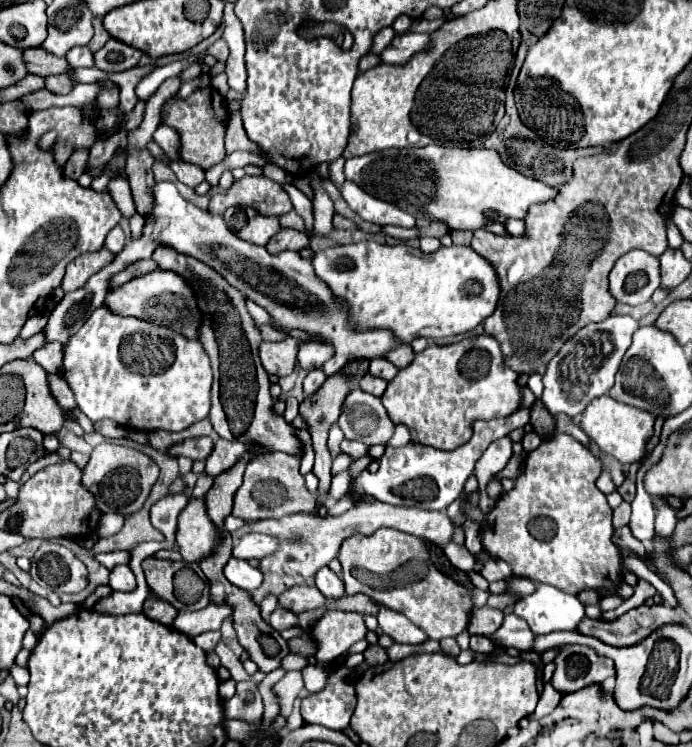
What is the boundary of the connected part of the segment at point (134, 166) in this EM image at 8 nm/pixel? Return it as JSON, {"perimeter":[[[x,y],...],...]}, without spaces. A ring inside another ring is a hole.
{"perimeter":[[[128,151],[128,161],[126,161],[126,175],[130,179],[132,187],[132,197],[136,211],[140,215],[148,215],[152,211],[152,187],[154,187],[154,177],[152,177],[152,163],[154,157],[150,151]]]}

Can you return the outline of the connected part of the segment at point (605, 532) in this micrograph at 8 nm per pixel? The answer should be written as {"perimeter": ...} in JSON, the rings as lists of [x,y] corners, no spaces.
{"perimeter":[[[558,433],[544,439],[538,449],[528,453],[514,489],[502,493],[494,509],[486,515],[480,531],[484,549],[490,553],[490,557],[506,561],[514,575],[534,583],[552,585],[568,595],[578,595],[586,589],[618,589],[622,581],[622,555],[612,543],[612,509],[606,495],[596,487],[600,473],[602,463],[570,435]]]}

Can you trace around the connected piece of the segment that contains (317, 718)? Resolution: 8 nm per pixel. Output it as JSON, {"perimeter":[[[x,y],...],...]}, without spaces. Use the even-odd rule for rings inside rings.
{"perimeter":[[[338,679],[328,681],[318,693],[308,693],[302,699],[302,717],[306,723],[316,723],[328,729],[344,731],[356,707],[354,685]]]}

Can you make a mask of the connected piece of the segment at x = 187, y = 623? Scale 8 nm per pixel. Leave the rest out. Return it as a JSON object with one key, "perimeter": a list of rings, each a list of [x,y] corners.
{"perimeter":[[[210,603],[208,607],[200,609],[200,611],[178,613],[178,617],[174,621],[174,629],[178,629],[180,633],[184,633],[188,637],[196,637],[206,631],[218,631],[220,623],[230,615],[232,615],[232,607]]]}

